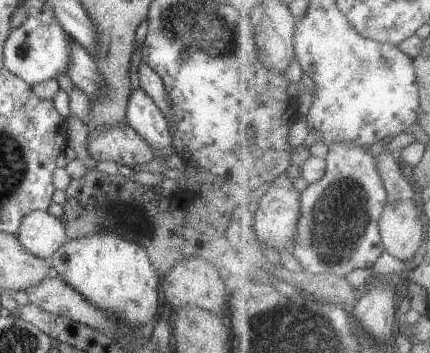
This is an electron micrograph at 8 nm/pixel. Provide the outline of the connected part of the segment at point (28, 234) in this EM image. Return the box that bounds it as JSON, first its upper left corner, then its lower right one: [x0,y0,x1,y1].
[16,211,66,260]

